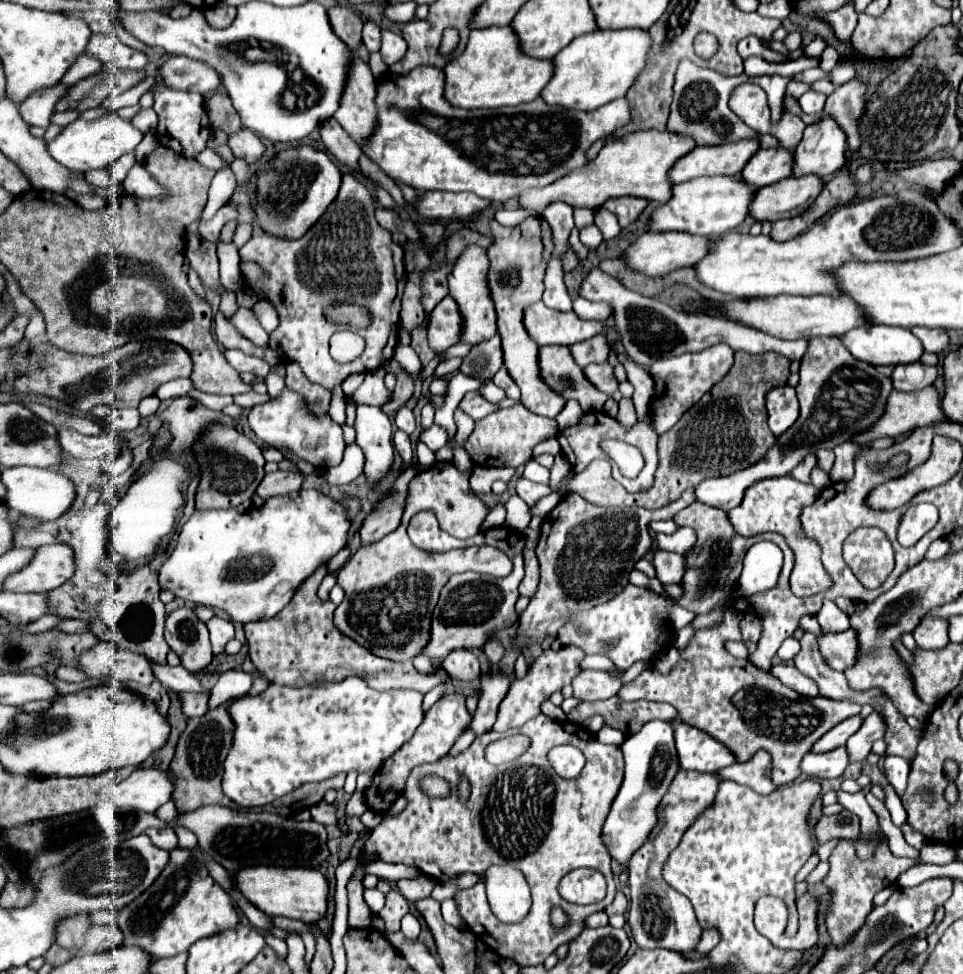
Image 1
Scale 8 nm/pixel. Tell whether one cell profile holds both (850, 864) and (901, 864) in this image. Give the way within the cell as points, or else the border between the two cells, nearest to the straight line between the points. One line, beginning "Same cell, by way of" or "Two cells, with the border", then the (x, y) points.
Same cell, by way of (876, 867)

